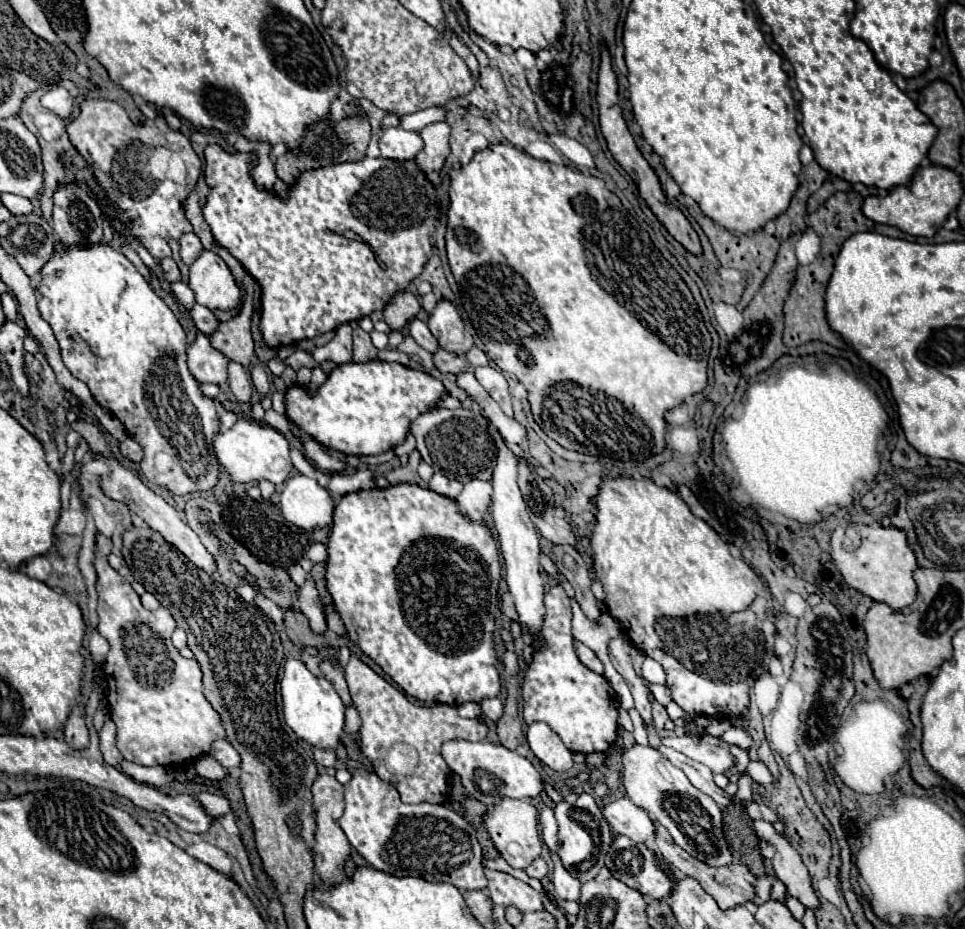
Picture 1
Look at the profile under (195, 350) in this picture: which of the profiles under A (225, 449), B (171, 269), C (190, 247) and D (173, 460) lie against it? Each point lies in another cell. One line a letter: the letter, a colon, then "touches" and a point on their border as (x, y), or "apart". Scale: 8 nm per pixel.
A: apart
B: apart
C: apart
D: touches (189, 368)

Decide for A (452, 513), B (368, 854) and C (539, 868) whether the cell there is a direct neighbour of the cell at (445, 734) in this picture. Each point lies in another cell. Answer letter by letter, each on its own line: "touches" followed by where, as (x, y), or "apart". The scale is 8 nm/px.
A: touches (441, 703)
B: touches (399, 794)
C: apart

